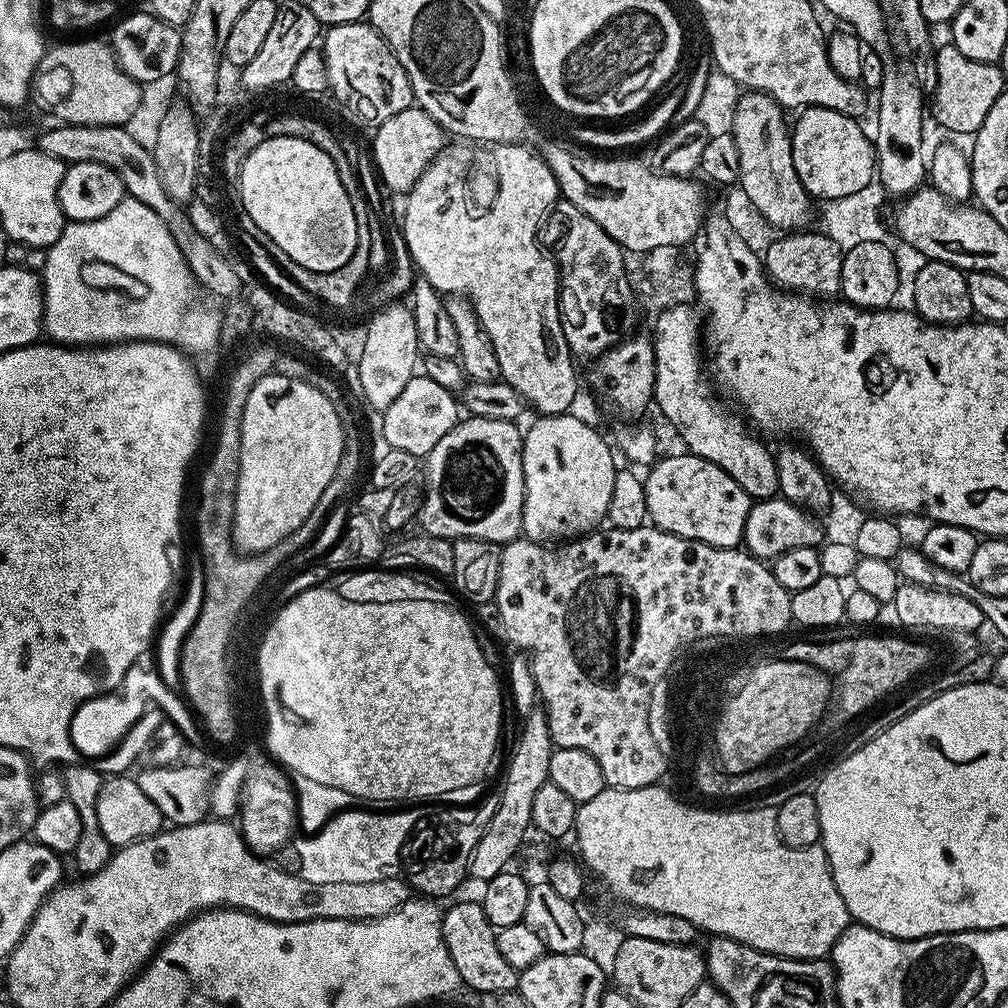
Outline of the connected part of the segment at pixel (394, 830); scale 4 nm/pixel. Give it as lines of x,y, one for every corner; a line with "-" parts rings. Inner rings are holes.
345,810
337,812
327,824
323,825
315,834
304,834
300,841
297,839
296,856
300,859
300,868
298,867
298,875
306,882
378,882
382,878
390,878
391,876
400,876
402,865
400,862
400,852
404,849
404,844
408,841
408,837
412,835
412,829
417,827
418,816
412,813
412,810

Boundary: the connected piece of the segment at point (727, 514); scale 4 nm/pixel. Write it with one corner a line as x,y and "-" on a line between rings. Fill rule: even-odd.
661,455
643,477
648,519
657,528
687,540
701,540
715,548
740,548
746,518
754,503
751,496
714,462
700,456

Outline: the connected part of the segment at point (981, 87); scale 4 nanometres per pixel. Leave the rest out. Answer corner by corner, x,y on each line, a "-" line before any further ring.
945,42
934,52
936,64
936,89
930,92
930,116
937,120
948,132
968,132
975,134
986,122
990,106
1006,90
1006,77
1002,74
999,63
987,64
974,58
966,58
956,45

